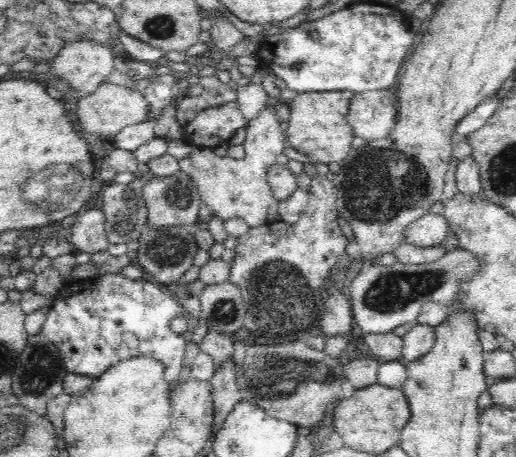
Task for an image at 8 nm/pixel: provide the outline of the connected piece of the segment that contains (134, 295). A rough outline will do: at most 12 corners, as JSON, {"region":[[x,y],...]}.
{"region":[[152,275],[86,278],[42,333],[69,372],[146,357],[178,380],[186,315]]}

